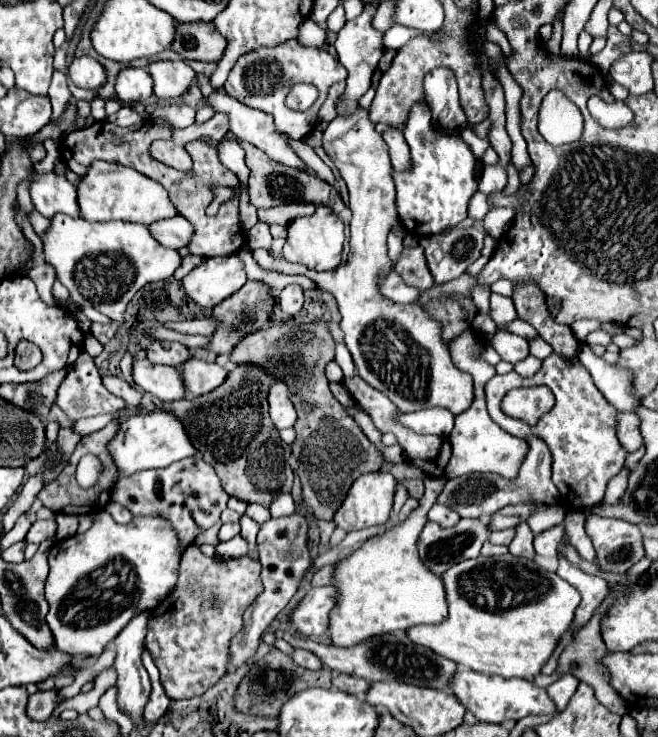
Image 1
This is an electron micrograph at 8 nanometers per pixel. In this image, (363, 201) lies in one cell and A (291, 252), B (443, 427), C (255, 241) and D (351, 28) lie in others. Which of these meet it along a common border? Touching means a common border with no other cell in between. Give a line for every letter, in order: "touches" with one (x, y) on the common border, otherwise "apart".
A: touches (308, 267)
B: touches (429, 407)
C: touches (260, 248)
D: touches (348, 114)

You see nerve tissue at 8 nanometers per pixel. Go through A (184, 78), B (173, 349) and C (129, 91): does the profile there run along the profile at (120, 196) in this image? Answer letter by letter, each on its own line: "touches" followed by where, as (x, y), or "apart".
A: apart
B: apart
C: apart

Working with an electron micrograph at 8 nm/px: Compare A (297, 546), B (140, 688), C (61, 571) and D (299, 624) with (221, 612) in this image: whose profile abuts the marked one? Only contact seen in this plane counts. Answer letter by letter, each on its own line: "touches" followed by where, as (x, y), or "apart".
A: touches (244, 612)
B: touches (147, 629)
C: touches (174, 584)
D: apart

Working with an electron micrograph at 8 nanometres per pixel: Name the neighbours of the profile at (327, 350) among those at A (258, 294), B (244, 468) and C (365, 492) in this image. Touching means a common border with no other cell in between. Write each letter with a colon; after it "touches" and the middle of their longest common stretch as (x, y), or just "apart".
A: touches (248, 334)
B: touches (259, 366)
C: touches (355, 479)

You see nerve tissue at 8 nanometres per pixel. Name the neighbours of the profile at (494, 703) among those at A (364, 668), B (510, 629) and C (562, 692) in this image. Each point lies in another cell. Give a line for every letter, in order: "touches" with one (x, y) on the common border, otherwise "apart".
A: touches (451, 677)
B: touches (493, 674)
C: touches (551, 700)

